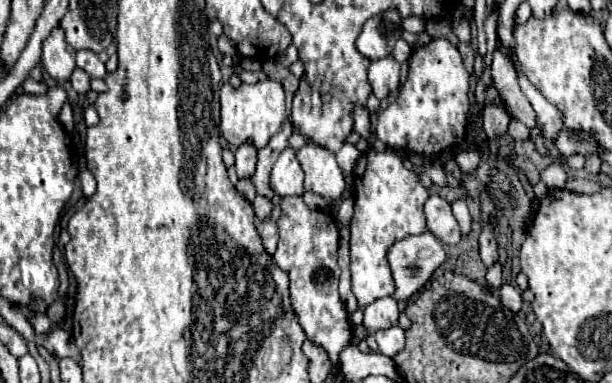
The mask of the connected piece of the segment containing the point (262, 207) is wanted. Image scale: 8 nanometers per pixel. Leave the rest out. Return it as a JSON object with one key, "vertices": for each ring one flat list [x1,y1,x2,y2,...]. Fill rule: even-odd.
{"vertices":[[257,195,255,201,253,201,253,209,255,209,255,215,257,215,259,219,265,219,265,217,269,217,269,213,271,213,271,209,273,209,273,203,269,201,269,197]]}

